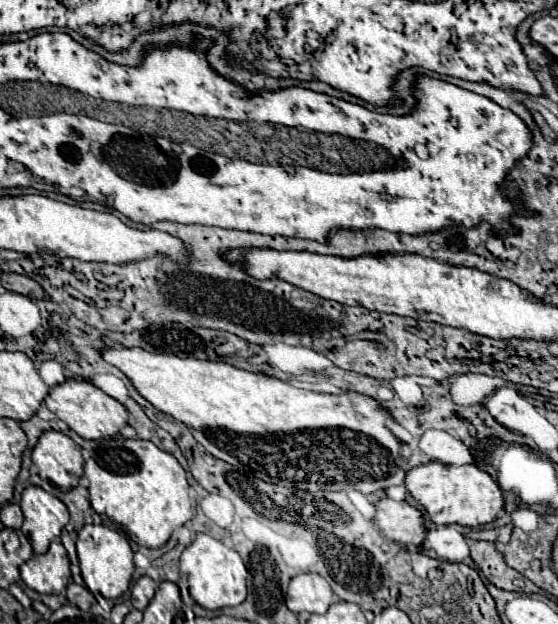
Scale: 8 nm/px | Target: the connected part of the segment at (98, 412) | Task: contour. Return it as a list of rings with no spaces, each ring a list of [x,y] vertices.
[[[68,378],[64,384],[52,386],[44,404],[50,412],[58,416],[58,420],[66,422],[70,430],[74,430],[78,436],[86,440],[100,440],[100,438],[114,436],[120,432],[120,428],[128,424],[128,410],[118,400],[110,398],[108,394],[104,394],[100,388],[96,388],[86,380]]]

